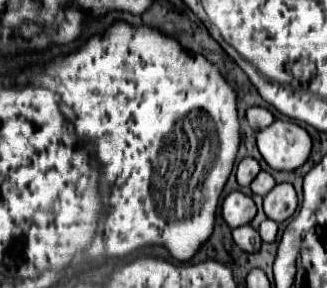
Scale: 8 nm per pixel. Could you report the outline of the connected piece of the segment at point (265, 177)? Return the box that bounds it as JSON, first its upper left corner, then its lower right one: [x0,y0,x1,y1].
[251,171,277,197]

